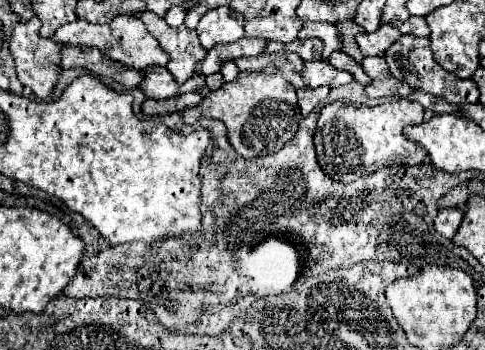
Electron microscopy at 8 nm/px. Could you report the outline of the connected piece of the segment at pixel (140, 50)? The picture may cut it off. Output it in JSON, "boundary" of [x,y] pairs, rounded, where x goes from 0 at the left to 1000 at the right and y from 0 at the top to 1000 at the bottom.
{"boundary":[[[241,46],[233,51],[225,69],[188,69],[175,57],[155,57],[146,69],[126,74],[113,91],[118,120],[126,126],[151,126],[151,131],[188,131],[188,137],[204,137],[216,160],[254,177],[258,189],[270,189],[278,200],[295,200],[311,183],[320,189],[340,189],[340,177],[348,177],[348,160],[332,143],[332,131],[324,126],[324,114],[303,91],[299,69],[287,51],[274,46]]]}

